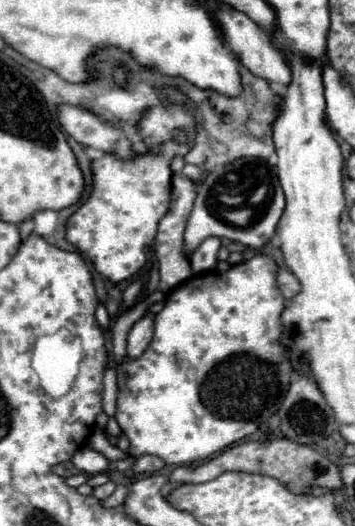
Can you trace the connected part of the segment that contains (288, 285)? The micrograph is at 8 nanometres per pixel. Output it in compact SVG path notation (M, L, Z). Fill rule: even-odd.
M279 268L279 274L277 274L277 286L281 290L281 294L285 298L293 298L297 292L299 292L299 280L287 270L287 268Z

